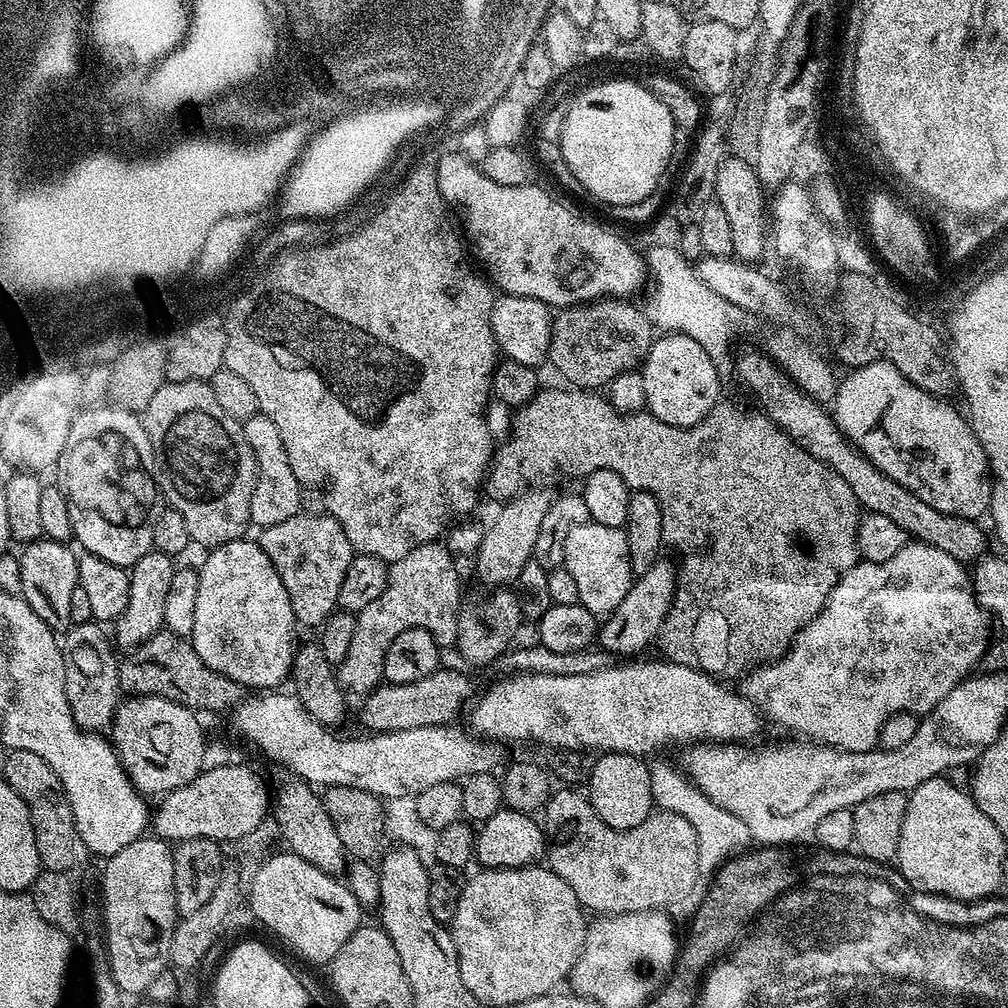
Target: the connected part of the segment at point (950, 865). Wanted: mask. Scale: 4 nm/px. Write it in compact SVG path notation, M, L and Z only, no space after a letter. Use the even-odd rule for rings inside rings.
M936 777L920 783L909 793L895 863L913 889L971 902L997 893L994 891L997 890L1004 874L1006 858L1004 840L1005 833L1000 832L994 826L994 822L981 812L981 808L965 789L956 788L947 777Z

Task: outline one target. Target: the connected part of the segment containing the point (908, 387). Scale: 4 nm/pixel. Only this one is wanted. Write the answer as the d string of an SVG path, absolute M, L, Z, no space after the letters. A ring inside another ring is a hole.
M879 360L861 368L853 368L844 381L839 381L830 404L832 419L840 427L840 434L861 452L875 468L894 482L902 485L938 511L948 515L976 520L992 507L992 474L988 459L959 407L948 404L947 399L931 396L926 390L914 386L892 364Z

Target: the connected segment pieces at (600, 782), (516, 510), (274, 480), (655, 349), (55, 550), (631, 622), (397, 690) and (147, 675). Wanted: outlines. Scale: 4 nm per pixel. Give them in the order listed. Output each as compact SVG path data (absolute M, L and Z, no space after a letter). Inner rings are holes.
M606 752L595 757L593 770L586 781L586 799L606 826L625 832L638 826L654 811L652 803L651 767L639 756L625 752Z
M532 486L519 492L514 499L507 501L504 508L496 516L492 525L487 525L480 549L476 551L474 563L480 580L488 586L508 586L519 581L523 567L533 559L534 542L538 542L538 530L542 526L542 518L546 518L546 510L550 510L554 499L547 487Z
M263 414L243 421L244 433L250 436L254 446L264 446L264 460L256 460L256 485L250 498L250 521L263 530L270 526L278 526L278 522L286 522L286 518L301 515L300 490L302 485L294 478L294 470L290 470L290 458L286 454L286 445L282 443L282 434L278 434L278 426L270 422Z
M664 334L653 339L652 348L642 363L645 380L645 405L662 422L675 428L694 426L716 404L721 403L721 373L716 370L716 363L702 350L698 342L689 336Z
M41 538L35 544L27 545L23 549L24 553L19 553L18 559L22 566L22 584L28 584L28 593L23 596L24 600L50 626L52 631L63 634L72 627L70 618L70 594L78 586L78 559L77 553L72 553L68 549L67 543L59 540L49 540Z
M656 559L648 570L639 573L639 575L633 579L626 598L622 598L619 606L603 621L603 624L608 627L608 645L603 647L605 653L620 656L616 658L630 658L633 657L630 655L634 652L640 651L646 644L650 643L651 640L653 643L653 641L659 637L662 622L676 600L676 582L672 579L672 568L670 564L670 562L661 564L661 562Z
M444 672L429 678L420 678L418 682L409 684L381 683L363 697L364 705L360 708L360 720L365 724L369 733L393 732L394 730L414 730L428 728L435 723L448 726L456 714L469 703L464 693L464 676L460 672ZM432 684L432 696L428 693L428 686Z
M161 630L135 645L128 657L119 661L120 691L128 696L164 696L193 710L231 709L245 699L246 690L233 680L210 670L192 649L191 639Z

